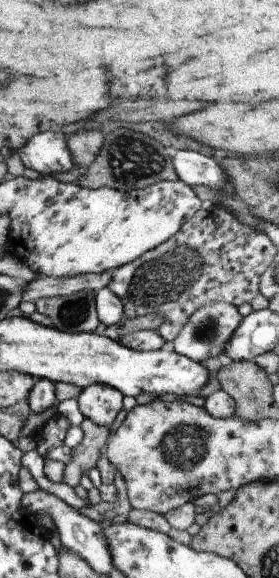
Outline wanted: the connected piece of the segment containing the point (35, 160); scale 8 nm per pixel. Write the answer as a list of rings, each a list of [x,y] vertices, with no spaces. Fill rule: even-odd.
[[[58,129],[36,134],[17,153],[27,168],[36,170],[42,176],[69,172],[78,166],[68,140]]]

